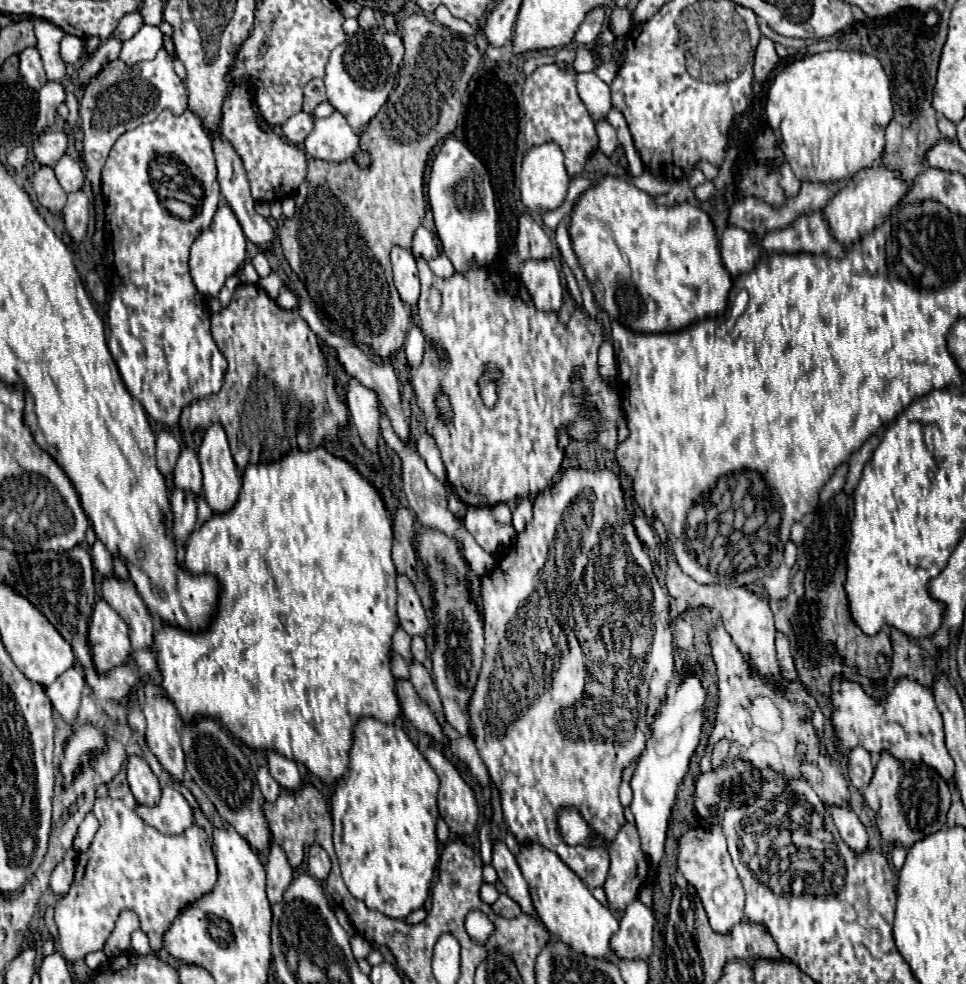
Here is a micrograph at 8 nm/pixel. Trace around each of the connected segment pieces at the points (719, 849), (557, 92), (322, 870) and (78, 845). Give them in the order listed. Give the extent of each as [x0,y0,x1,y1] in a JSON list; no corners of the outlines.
[[678,826,744,932],[522,66,598,178],[308,844,330,880],[74,814,98,854]]

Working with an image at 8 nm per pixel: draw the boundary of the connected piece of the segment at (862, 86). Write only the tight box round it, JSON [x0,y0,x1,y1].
[766,50,892,182]

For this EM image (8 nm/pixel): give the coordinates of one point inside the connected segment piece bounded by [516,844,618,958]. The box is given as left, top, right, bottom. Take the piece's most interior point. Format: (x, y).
(569, 911)

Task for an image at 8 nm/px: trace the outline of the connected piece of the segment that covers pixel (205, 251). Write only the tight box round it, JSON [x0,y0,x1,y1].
[190,206,246,298]

